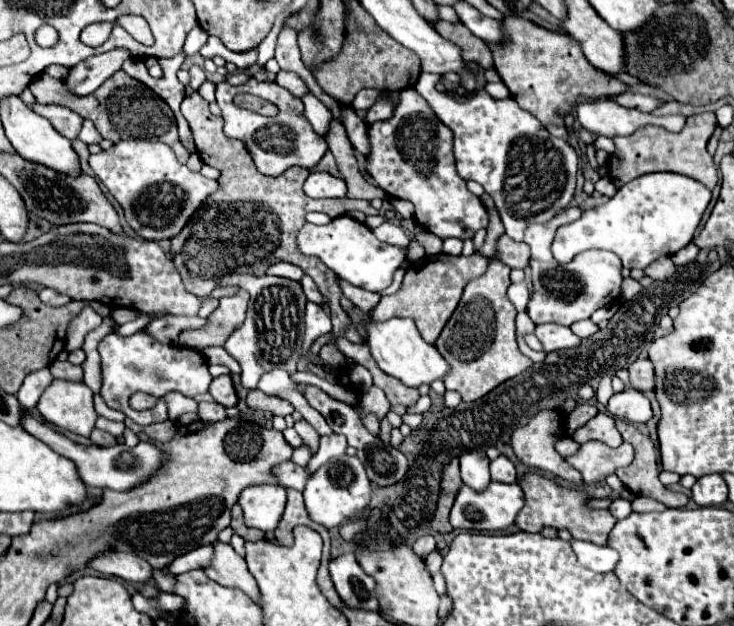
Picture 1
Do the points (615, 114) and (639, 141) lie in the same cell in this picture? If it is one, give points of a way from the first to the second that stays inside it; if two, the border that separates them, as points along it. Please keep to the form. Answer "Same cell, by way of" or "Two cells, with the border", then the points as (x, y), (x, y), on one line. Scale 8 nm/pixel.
Two cells, with the border (614, 140), (617, 137), (628, 137), (639, 127), (645, 125), (658, 125), (658, 127), (665, 127), (668, 131), (672, 131), (672, 133), (678, 133)

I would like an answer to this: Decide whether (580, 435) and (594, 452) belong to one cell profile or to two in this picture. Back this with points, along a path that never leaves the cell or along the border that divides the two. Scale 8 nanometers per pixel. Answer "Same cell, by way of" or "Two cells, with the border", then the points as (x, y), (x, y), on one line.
Two cells, with the border (581, 444), (585, 444), (589, 441), (595, 440), (598, 442), (606, 443), (606, 446), (617, 448), (620, 447), (624, 442)

